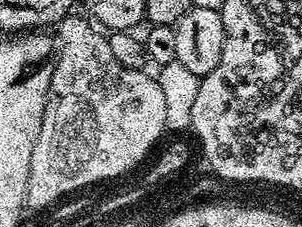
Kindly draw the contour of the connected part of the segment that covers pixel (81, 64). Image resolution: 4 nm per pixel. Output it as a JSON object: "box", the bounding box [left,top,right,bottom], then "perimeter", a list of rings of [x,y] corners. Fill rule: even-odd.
{"box":[26,16,167,211],"perimeter":[[[68,16],[59,21],[53,34],[57,49],[53,55],[47,103],[41,132],[37,132],[37,144],[33,144],[33,156],[29,160],[26,205],[30,209],[32,206],[35,210],[46,211],[60,200],[74,195],[74,190],[83,190],[86,186],[95,186],[98,182],[107,182],[110,178],[129,173],[134,166],[148,161],[147,153],[167,130],[165,95],[161,93],[158,77],[151,75],[150,78],[143,68],[125,68],[125,64],[113,56],[108,35],[86,17],[75,17]]]}

